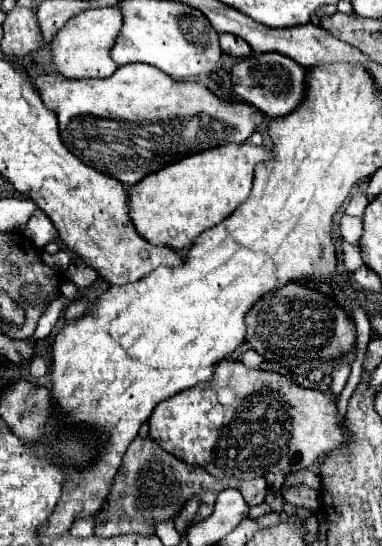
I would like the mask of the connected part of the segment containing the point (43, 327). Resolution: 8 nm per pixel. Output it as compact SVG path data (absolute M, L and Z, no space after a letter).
M59 296L57 300L53 300L53 304L49 304L49 308L47 308L45 314L39 318L39 324L37 324L37 328L35 328L35 334L33 334L35 340L43 340L43 338L49 336L49 332L53 330L55 322L57 322L61 310L63 310L63 306L67 306L67 300L65 300L63 296Z

